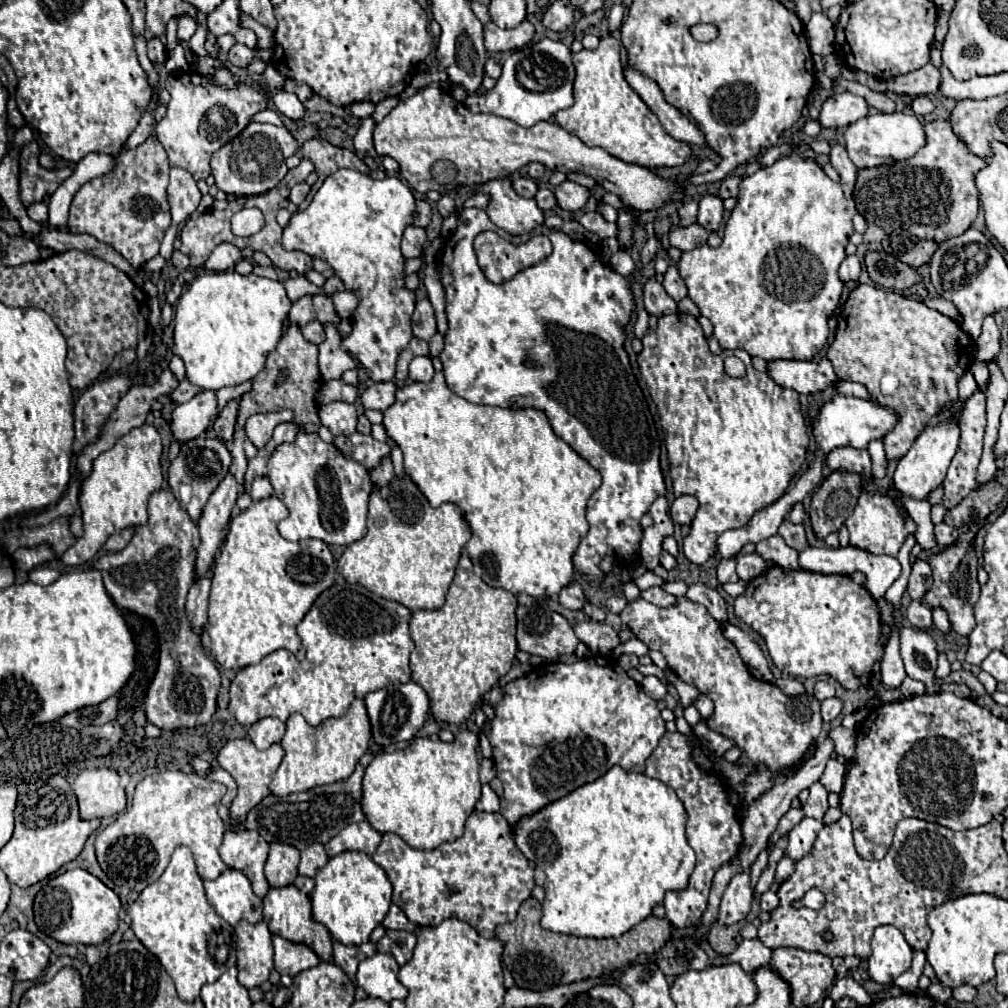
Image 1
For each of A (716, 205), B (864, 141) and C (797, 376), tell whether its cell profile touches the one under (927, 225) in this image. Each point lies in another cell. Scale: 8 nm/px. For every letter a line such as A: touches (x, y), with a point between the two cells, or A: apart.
A: apart
B: touches (902, 159)
C: apart

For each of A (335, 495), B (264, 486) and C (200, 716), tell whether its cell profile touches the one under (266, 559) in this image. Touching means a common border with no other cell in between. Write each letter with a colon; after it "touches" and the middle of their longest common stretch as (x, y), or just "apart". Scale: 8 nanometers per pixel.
A: touches (286, 517)
B: touches (264, 499)
C: touches (215, 662)

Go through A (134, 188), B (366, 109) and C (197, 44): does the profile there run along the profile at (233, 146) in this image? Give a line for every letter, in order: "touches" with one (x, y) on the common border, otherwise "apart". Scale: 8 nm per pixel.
A: apart
B: apart
C: apart

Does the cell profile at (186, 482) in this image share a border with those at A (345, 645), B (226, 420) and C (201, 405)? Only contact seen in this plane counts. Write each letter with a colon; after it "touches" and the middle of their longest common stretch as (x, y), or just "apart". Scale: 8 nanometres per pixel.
A: apart
B: touches (220, 439)
C: touches (193, 438)

